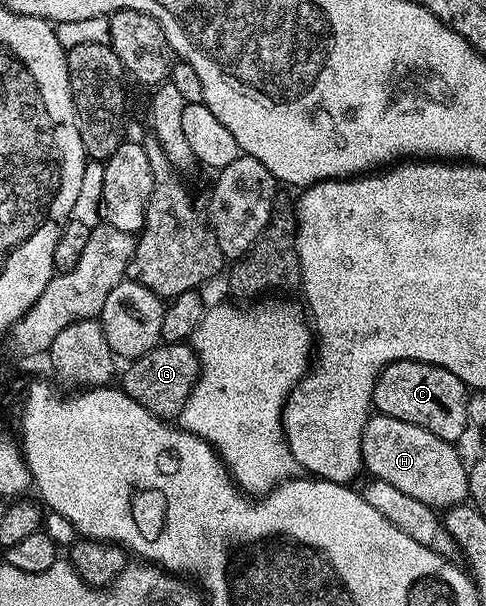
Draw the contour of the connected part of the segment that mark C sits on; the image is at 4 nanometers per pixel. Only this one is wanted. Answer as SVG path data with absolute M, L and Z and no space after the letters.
M423 360L392 362L374 384L373 407L381 415L412 422L436 434L436 438L444 438L451 442L458 442L458 439L465 434L466 428L468 429L469 401L467 386L464 382L460 382L460 378L456 378L456 374L440 366L432 366Z

